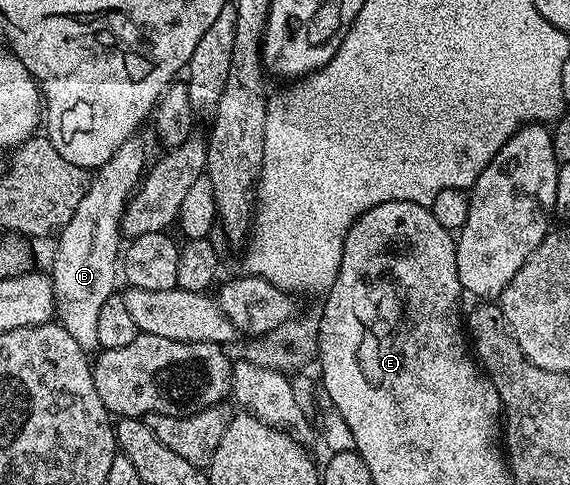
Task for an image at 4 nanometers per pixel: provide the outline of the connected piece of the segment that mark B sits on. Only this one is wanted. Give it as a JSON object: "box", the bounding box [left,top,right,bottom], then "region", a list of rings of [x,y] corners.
{"box":[50,136,146,351],"region":[[[132,136],[106,159],[106,163],[91,174],[92,182],[82,195],[82,203],[78,203],[78,211],[70,215],[70,223],[60,230],[56,241],[56,254],[52,257],[52,269],[50,276],[54,295],[56,296],[56,312],[58,323],[70,335],[74,335],[78,347],[86,351],[95,350],[98,346],[98,311],[102,311],[102,303],[110,299],[116,292],[116,277],[118,281],[118,258],[122,253],[122,234],[120,231],[120,217],[124,213],[125,207],[128,206],[128,199],[132,196],[134,190],[139,186],[145,172],[146,161],[144,165],[144,145],[139,141],[139,136]]]}

